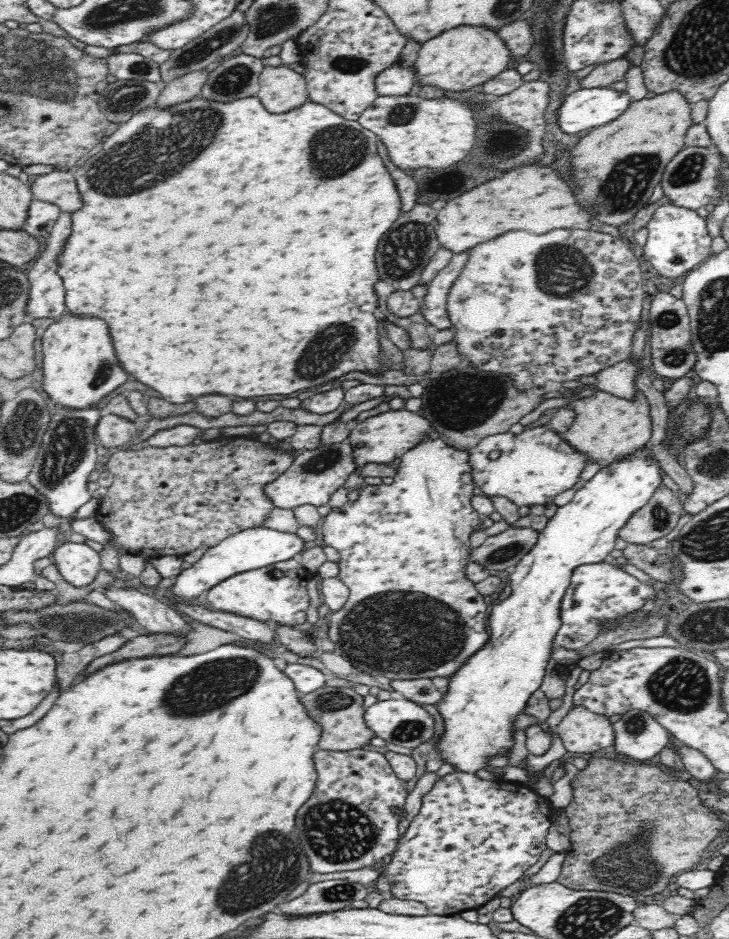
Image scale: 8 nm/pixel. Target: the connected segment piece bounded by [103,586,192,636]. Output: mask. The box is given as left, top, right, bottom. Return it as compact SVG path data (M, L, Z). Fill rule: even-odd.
M113 587L103 591L104 594L119 608L122 608L135 619L136 625L144 626L151 634L177 634L187 636L191 632L192 622L187 622L183 615L172 608L163 598L143 594L134 587Z

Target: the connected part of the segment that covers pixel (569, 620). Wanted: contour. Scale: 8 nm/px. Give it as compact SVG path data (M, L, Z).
M604 561L576 566L572 572L570 586L560 602L562 624L554 636L553 647L582 649L600 634L602 623L618 622L619 618L625 614L641 609L650 598L661 606L662 601L650 585L646 585L633 575L626 573L619 565L614 566Z

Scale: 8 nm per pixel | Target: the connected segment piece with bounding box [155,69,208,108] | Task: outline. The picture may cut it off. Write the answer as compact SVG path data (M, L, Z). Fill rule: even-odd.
M202 69L174 78L174 80L166 84L161 84L161 93L155 106L168 108L168 106L176 106L176 104L188 102L188 100L199 97L201 88L206 82L207 74Z

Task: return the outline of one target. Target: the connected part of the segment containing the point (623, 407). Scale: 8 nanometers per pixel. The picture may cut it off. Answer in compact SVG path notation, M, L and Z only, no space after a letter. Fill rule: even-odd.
M598 390L589 398L568 402L568 409L576 414L570 429L562 438L576 451L596 462L602 469L634 455L650 443L652 422L650 407L644 394L637 390L634 401L620 399L610 393Z

